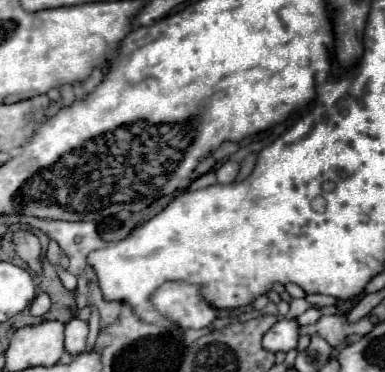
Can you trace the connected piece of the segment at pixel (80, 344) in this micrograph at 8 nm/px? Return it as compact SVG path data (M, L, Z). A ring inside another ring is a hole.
M74 316L68 324L66 324L66 350L74 356L80 354L86 348L86 336L88 336L88 322L80 320L78 316Z

